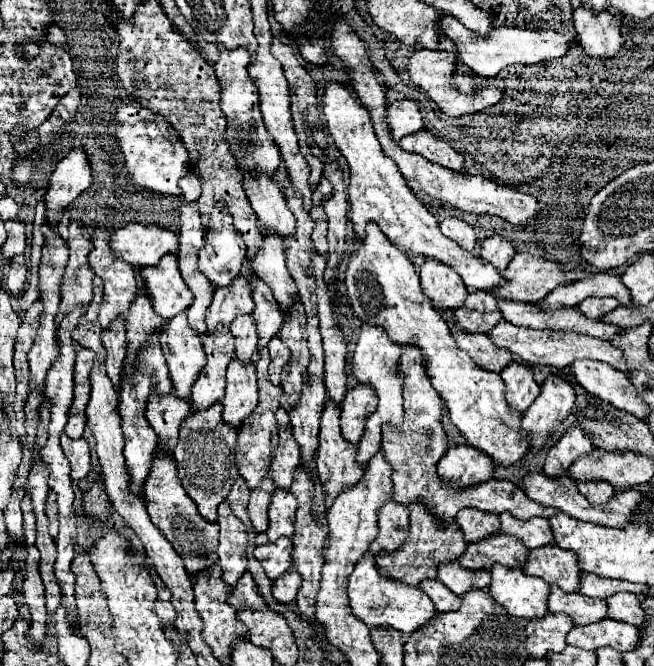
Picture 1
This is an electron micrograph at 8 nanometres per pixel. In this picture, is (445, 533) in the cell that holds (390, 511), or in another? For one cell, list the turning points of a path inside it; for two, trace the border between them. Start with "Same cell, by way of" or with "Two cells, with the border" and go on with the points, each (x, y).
Two cells, with the border (374, 557), (385, 555), (387, 552), (394, 552), (403, 545), (409, 531), (410, 505)

